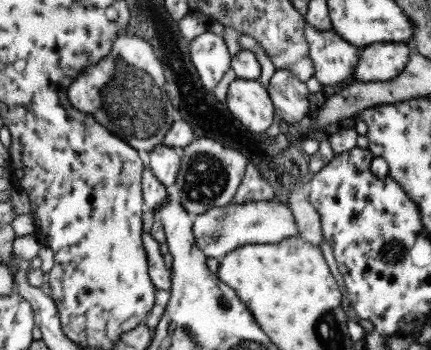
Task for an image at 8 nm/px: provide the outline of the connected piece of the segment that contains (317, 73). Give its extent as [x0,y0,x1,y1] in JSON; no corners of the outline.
[305,24,360,87]

